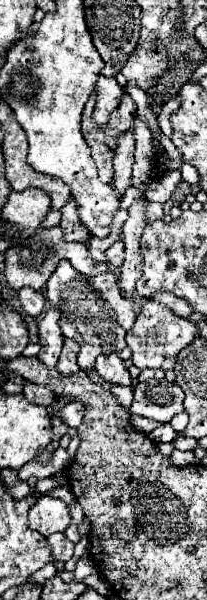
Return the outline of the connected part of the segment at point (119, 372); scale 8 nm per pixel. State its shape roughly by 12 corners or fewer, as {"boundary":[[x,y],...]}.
{"boundary":[[117,351],[99,355],[97,373],[107,383],[131,385]]}

